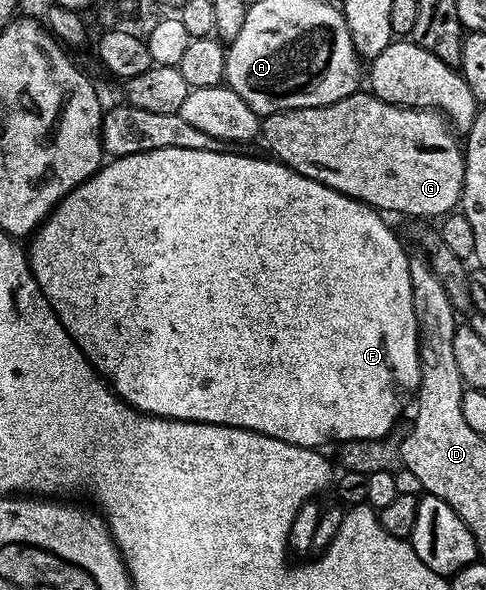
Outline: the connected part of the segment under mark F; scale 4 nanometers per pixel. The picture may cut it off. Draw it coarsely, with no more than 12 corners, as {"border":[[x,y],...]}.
{"border":[[115,157],[28,241],[123,401],[293,445],[418,392],[377,209]]}

